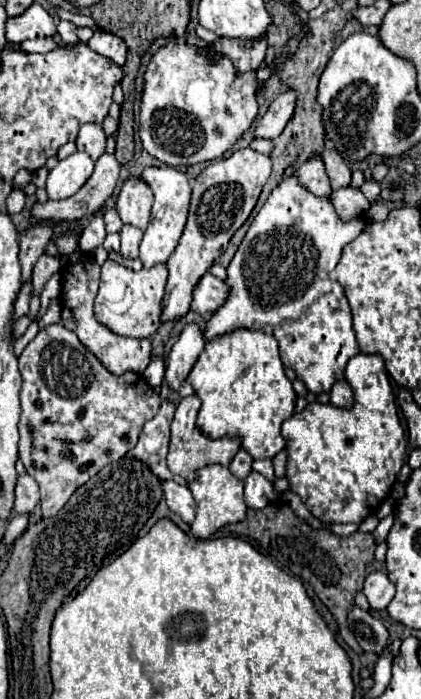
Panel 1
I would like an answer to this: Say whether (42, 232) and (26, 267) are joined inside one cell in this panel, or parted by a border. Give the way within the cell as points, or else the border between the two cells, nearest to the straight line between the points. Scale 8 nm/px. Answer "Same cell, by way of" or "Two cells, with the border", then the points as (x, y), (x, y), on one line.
Same cell, by way of (36, 250)

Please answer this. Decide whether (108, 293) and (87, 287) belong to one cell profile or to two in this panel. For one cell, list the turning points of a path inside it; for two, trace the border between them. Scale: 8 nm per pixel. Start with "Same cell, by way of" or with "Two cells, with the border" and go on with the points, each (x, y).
Two cells, with the border (100, 267), (100, 286), (94, 301), (95, 318), (103, 326), (106, 326), (111, 332), (119, 336), (150, 339)

